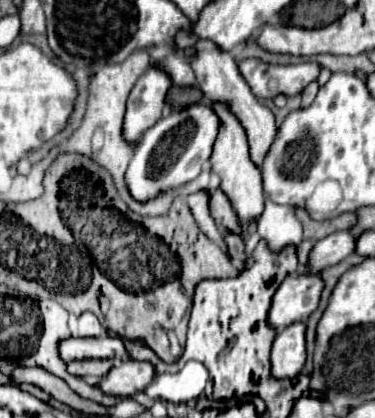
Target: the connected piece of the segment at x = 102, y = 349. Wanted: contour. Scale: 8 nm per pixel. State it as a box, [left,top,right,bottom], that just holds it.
[60,337,128,363]

